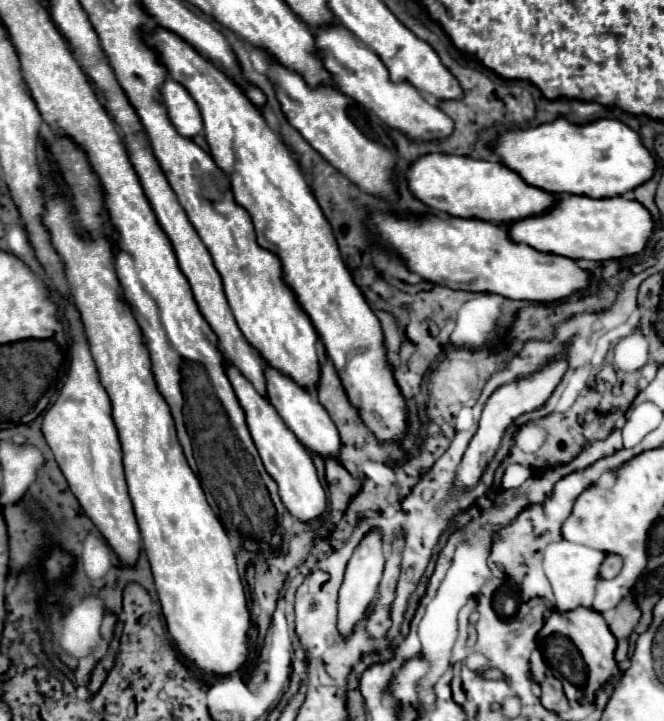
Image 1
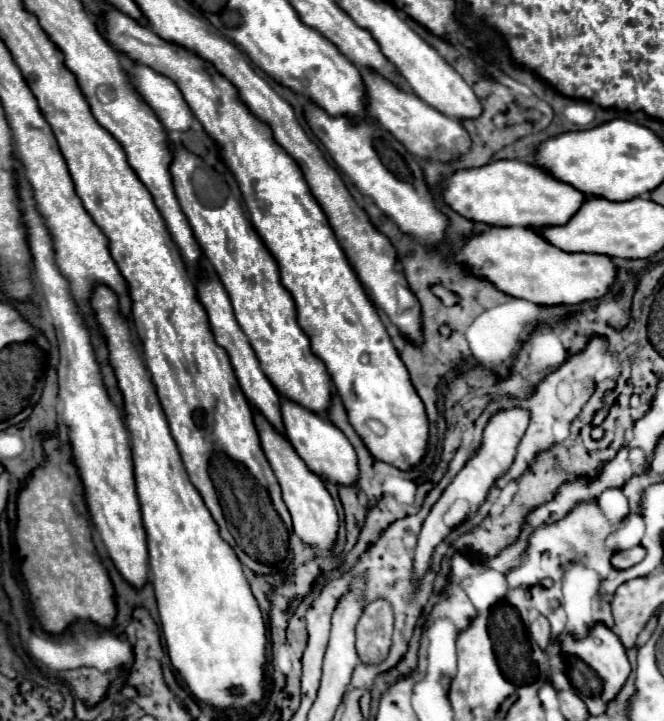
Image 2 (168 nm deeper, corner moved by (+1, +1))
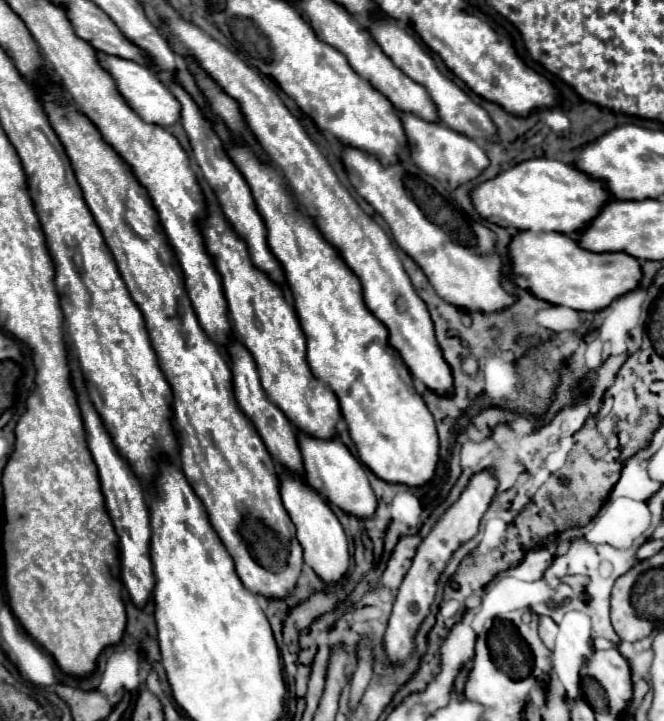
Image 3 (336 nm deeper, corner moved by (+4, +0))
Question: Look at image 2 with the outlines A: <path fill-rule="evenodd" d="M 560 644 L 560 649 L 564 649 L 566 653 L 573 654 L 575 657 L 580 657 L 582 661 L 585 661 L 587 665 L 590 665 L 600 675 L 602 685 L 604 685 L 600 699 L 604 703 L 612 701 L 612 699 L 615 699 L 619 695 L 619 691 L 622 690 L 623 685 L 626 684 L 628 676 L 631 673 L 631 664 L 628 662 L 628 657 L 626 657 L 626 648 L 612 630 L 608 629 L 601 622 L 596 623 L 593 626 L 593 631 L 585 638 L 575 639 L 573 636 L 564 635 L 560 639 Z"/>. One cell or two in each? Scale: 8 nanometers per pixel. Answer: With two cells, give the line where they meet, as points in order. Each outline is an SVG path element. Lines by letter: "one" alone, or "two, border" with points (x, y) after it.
A: one

